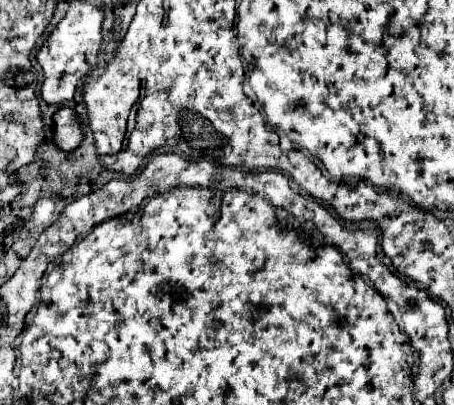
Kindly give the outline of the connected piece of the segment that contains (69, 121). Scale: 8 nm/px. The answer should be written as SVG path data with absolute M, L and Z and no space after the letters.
M63 107L53 115L53 141L61 151L73 151L83 139L77 117L71 109Z

